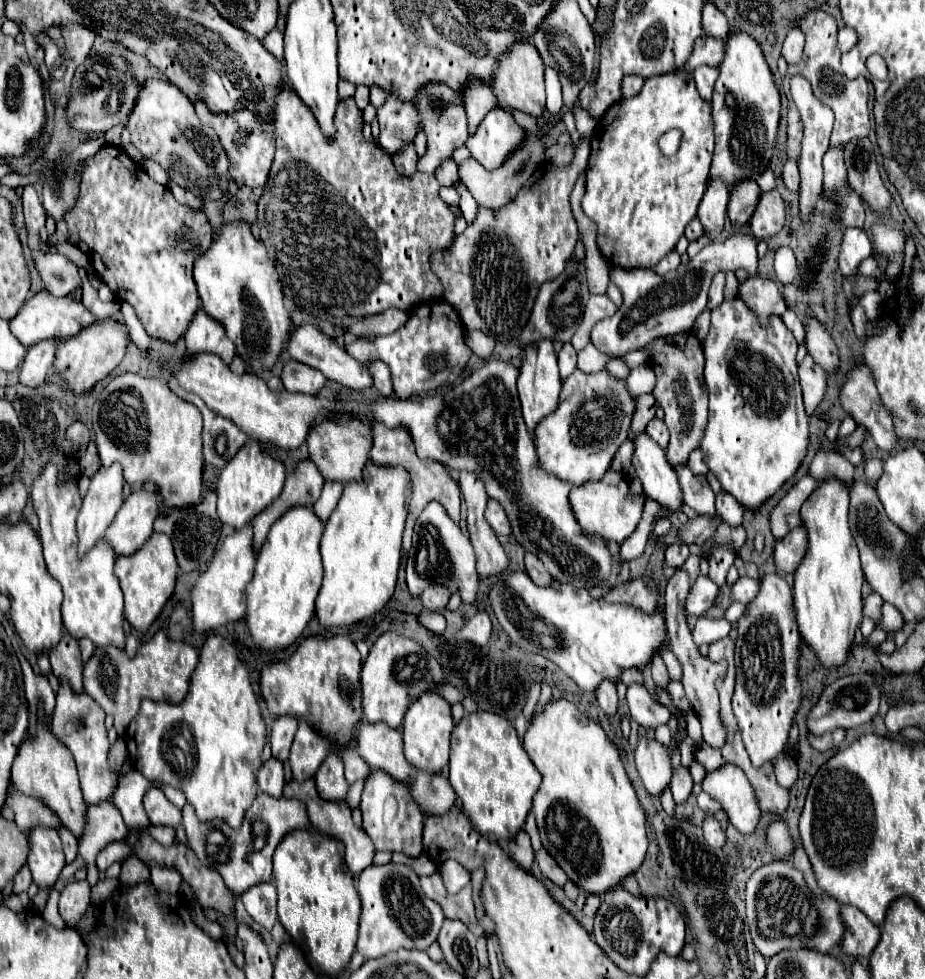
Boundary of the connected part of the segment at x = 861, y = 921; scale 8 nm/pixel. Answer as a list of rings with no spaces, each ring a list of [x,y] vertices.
[[[842,906],[842,922],[846,926],[842,950],[858,960],[868,960],[880,940],[880,928],[852,906]]]

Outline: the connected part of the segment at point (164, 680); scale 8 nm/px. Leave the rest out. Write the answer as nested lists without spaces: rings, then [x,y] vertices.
[[[158,630],[148,642],[138,648],[136,658],[128,658],[114,646],[96,648],[92,658],[84,666],[84,692],[114,720],[118,734],[124,734],[130,720],[136,716],[140,702],[144,698],[152,700],[172,700],[180,702],[184,698],[184,688],[188,692],[190,676],[198,664],[198,652],[186,642],[172,642]]]

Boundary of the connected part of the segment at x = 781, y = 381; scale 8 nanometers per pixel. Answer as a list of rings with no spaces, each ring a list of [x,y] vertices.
[[[734,298],[712,310],[710,334],[702,346],[706,354],[704,384],[710,396],[710,410],[706,436],[700,448],[706,454],[708,468],[718,476],[722,490],[736,496],[742,508],[758,510],[796,474],[808,448],[808,414],[798,384],[796,340],[782,318],[770,318],[768,326],[762,328],[752,310],[746,308],[742,300]]]

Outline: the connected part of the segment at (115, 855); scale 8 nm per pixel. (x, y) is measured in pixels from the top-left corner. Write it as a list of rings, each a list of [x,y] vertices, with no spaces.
[[[110,842],[104,850],[100,850],[96,866],[104,872],[112,862],[122,862],[128,856],[132,856],[132,846],[128,846],[128,842]]]

